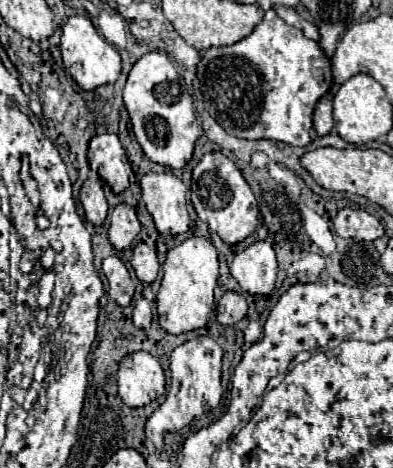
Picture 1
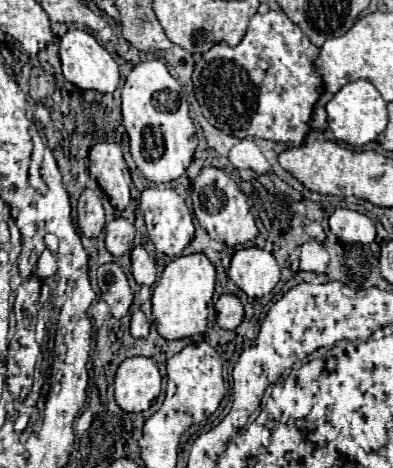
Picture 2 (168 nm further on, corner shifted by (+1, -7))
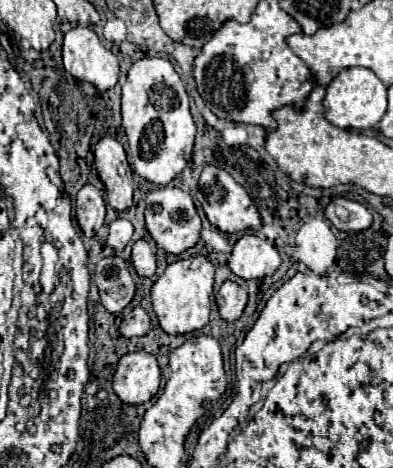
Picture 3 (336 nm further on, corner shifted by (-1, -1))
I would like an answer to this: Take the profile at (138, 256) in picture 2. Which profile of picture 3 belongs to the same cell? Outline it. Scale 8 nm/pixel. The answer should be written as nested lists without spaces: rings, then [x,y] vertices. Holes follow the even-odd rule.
[[[145,239],[137,241],[133,245],[133,253],[131,253],[131,265],[137,271],[139,277],[153,277],[155,275],[155,253],[151,251],[149,243]]]

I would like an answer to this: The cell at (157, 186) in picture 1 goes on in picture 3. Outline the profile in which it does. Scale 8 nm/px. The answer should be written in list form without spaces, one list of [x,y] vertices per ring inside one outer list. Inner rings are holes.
[[[173,185],[157,187],[157,189],[147,193],[147,197],[145,197],[145,223],[147,223],[147,231],[151,233],[151,239],[165,253],[179,255],[185,249],[193,247],[201,237],[201,219],[199,219],[195,205],[193,205],[191,195],[181,191],[179,187],[173,187]]]

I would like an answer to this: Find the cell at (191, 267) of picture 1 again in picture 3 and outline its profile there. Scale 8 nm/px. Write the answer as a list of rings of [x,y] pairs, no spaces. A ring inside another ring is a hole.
[[[191,255],[167,265],[165,273],[151,287],[153,311],[159,319],[159,325],[169,335],[191,333],[209,323],[209,311],[213,299],[215,267],[203,255]]]

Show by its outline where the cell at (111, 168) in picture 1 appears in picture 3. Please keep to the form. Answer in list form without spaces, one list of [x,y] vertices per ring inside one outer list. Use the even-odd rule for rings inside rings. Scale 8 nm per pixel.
[[[105,137],[101,139],[93,148],[94,154],[94,166],[97,167],[97,173],[99,173],[99,179],[103,181],[105,185],[105,191],[107,191],[107,203],[115,209],[115,211],[125,211],[131,207],[131,201],[133,201],[133,171],[127,163],[127,157],[125,157],[125,149],[123,145],[117,141],[117,139],[111,139],[111,137]]]

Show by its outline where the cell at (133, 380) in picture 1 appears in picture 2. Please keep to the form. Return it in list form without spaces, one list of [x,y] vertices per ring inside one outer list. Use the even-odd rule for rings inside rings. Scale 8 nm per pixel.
[[[131,357],[119,365],[115,375],[115,401],[123,411],[147,411],[159,393],[161,373],[153,359]]]

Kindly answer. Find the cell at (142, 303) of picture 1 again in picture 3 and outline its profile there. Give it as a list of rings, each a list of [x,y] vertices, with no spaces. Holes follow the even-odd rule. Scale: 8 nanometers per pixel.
[[[137,305],[137,307],[133,307],[133,311],[123,319],[119,331],[121,331],[125,337],[141,337],[141,335],[145,335],[149,329],[151,329],[151,319],[149,319],[147,311],[145,311],[141,305]]]

